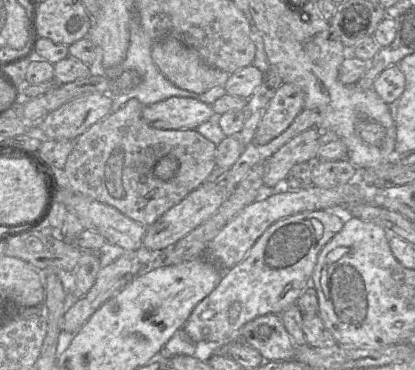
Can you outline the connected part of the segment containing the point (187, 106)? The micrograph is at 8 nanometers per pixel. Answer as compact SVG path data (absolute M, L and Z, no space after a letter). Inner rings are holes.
M177 96L144 106L142 116L153 128L172 130L196 129L218 117L211 105L194 98Z

